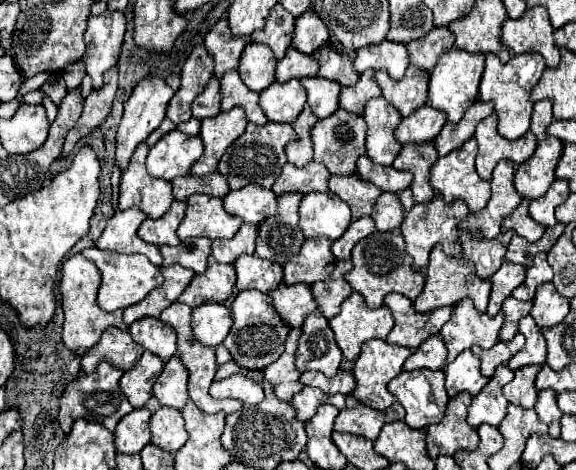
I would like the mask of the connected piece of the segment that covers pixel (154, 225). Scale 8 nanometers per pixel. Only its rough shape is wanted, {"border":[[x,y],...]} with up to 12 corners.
{"border":[[173,201],[159,219],[147,219],[139,237],[151,245],[177,245],[185,201]]}

